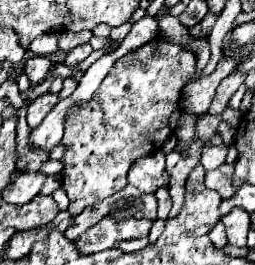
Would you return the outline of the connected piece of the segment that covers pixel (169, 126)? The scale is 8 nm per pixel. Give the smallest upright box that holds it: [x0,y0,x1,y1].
[60,37,196,215]

